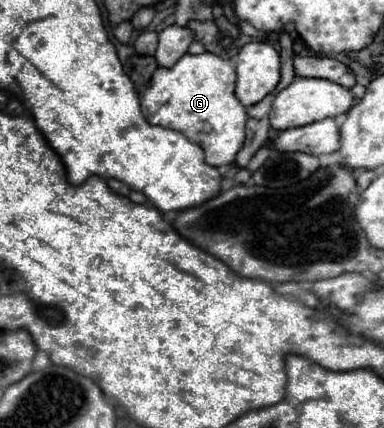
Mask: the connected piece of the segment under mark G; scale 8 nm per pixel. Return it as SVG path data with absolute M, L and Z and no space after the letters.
M204 52L198 56L184 54L174 68L158 68L146 92L140 98L144 118L154 126L182 132L188 140L202 146L206 164L232 164L244 144L246 110L234 94L236 70L232 60Z

